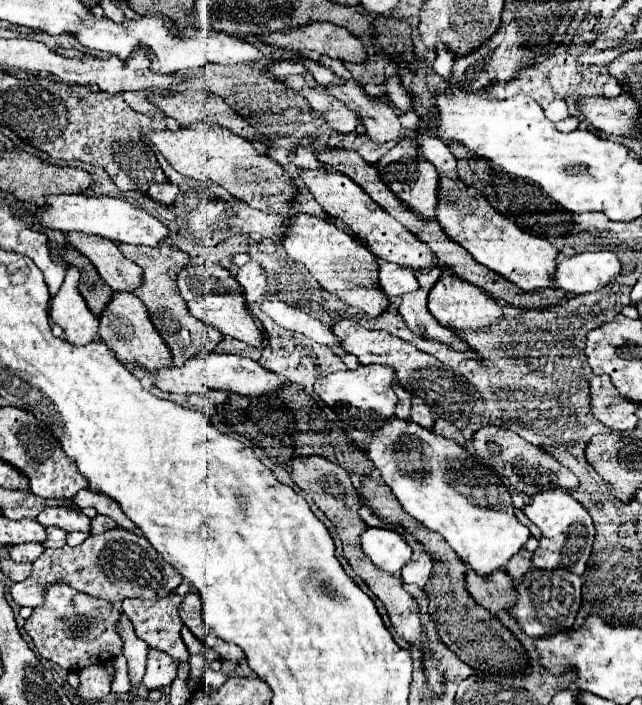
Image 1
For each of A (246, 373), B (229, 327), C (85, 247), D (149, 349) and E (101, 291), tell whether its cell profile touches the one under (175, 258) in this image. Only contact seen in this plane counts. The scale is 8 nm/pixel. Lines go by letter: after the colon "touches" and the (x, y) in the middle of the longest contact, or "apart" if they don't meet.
A: touches (185, 362)
B: touches (188, 307)
C: touches (136, 264)
D: touches (155, 326)
E: apart

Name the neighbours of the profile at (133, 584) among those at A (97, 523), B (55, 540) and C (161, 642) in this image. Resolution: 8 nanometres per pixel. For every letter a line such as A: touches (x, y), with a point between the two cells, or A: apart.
A: touches (104, 531)
B: touches (55, 548)
C: touches (146, 599)

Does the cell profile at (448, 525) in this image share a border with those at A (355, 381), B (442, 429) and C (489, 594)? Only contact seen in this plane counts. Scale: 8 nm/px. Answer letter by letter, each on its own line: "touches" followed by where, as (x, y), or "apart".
A: touches (384, 424)
B: touches (447, 438)
C: touches (485, 577)

